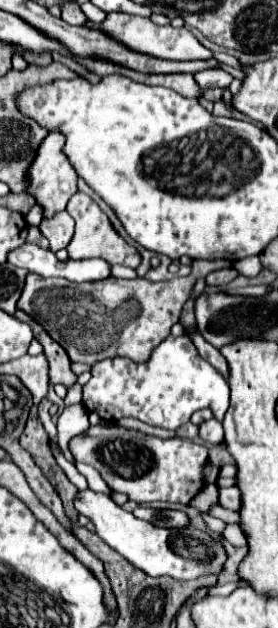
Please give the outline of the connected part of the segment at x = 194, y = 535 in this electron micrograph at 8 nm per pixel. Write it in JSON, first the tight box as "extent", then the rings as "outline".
{"extent":[74,490,228,582],"outline":[[[92,490],[78,492],[74,506],[80,514],[88,516],[96,524],[98,536],[116,552],[120,552],[132,566],[140,568],[150,576],[172,576],[180,582],[196,580],[200,576],[224,572],[228,554],[222,542],[210,538],[204,530],[194,526],[188,528],[158,528],[146,520],[136,518],[132,512],[126,512],[122,506],[114,504],[110,496],[96,494]]]}

